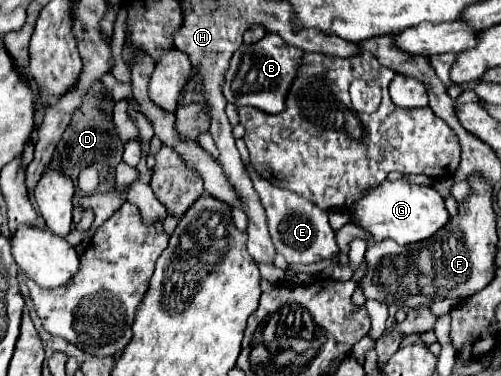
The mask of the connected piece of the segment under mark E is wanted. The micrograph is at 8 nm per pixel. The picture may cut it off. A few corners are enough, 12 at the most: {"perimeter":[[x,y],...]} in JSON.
{"perimeter":[[235,143],[286,263],[334,259],[328,211],[254,171]]}

